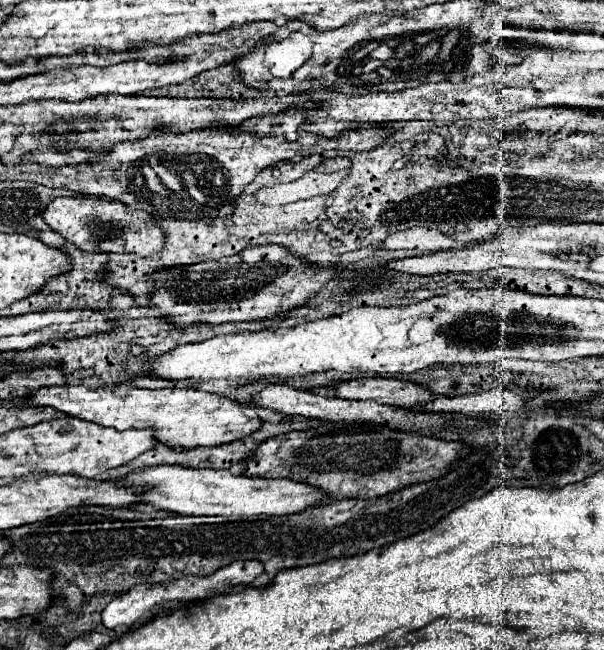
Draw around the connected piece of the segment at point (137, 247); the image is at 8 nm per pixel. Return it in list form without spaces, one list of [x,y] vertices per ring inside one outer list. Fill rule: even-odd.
[[[59,197],[51,201],[43,213],[47,225],[61,233],[69,243],[77,245],[83,251],[115,251],[115,253],[137,253],[147,257],[161,251],[163,231],[155,225],[151,215],[143,211],[129,211],[121,201],[103,201],[93,197]]]

